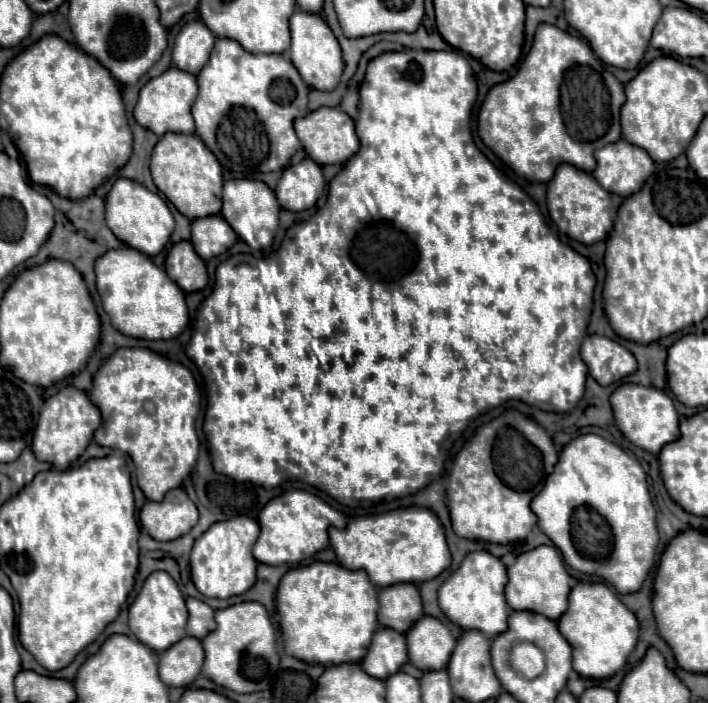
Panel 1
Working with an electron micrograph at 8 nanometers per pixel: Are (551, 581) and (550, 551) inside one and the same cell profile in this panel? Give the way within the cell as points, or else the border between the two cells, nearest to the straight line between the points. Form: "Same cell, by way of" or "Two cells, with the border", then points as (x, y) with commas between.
Same cell, by way of (546, 581)

